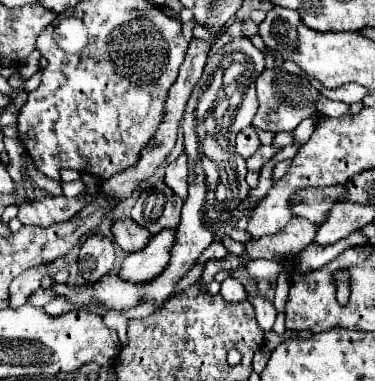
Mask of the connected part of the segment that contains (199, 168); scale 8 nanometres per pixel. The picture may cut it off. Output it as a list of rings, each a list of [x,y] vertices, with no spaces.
[[[239,36],[221,46],[205,64],[203,76],[193,88],[193,94],[183,114],[183,148],[189,158],[189,198],[181,210],[181,224],[177,226],[177,242],[169,266],[155,280],[143,286],[149,302],[159,302],[171,296],[175,284],[193,268],[201,252],[213,242],[215,230],[231,216],[231,212],[245,200],[249,186],[245,182],[247,166],[235,150],[235,134],[251,126],[257,112],[255,80],[265,70],[265,56],[257,50],[249,36]]]

